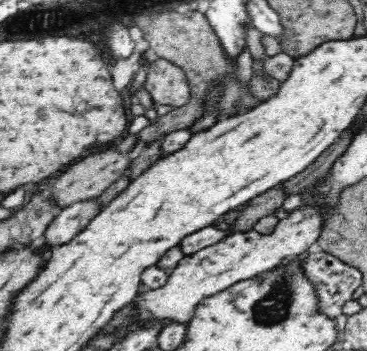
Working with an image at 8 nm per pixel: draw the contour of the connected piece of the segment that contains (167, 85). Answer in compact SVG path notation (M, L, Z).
M151 59L144 85L157 106L171 104L179 108L190 100L190 87L184 71L167 59Z

